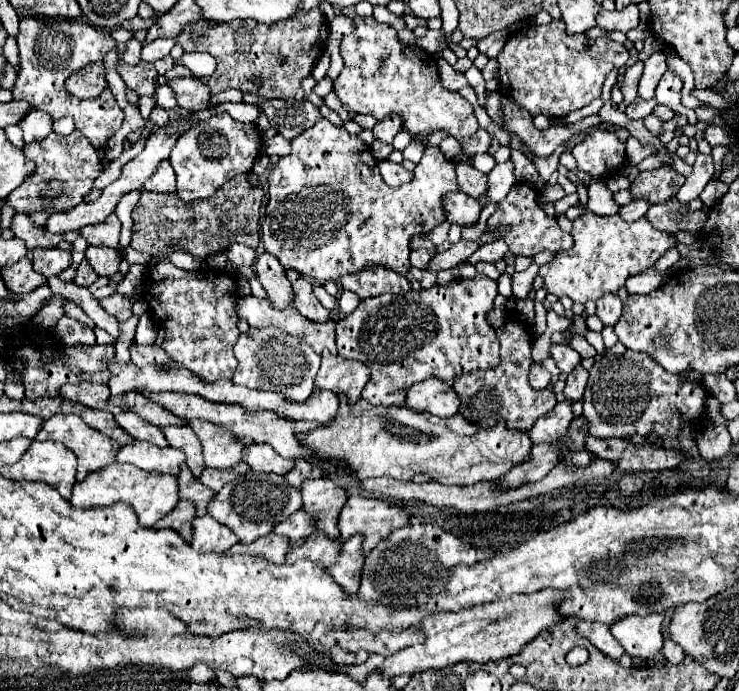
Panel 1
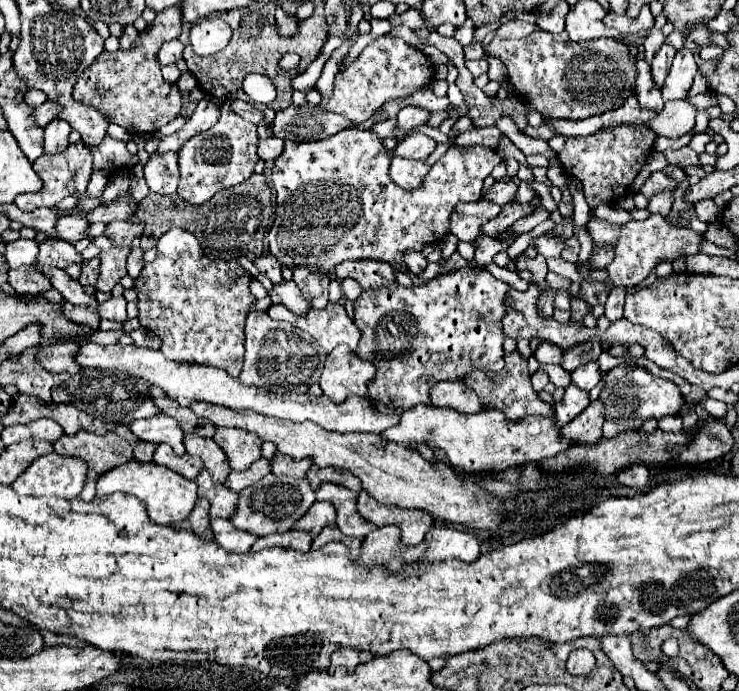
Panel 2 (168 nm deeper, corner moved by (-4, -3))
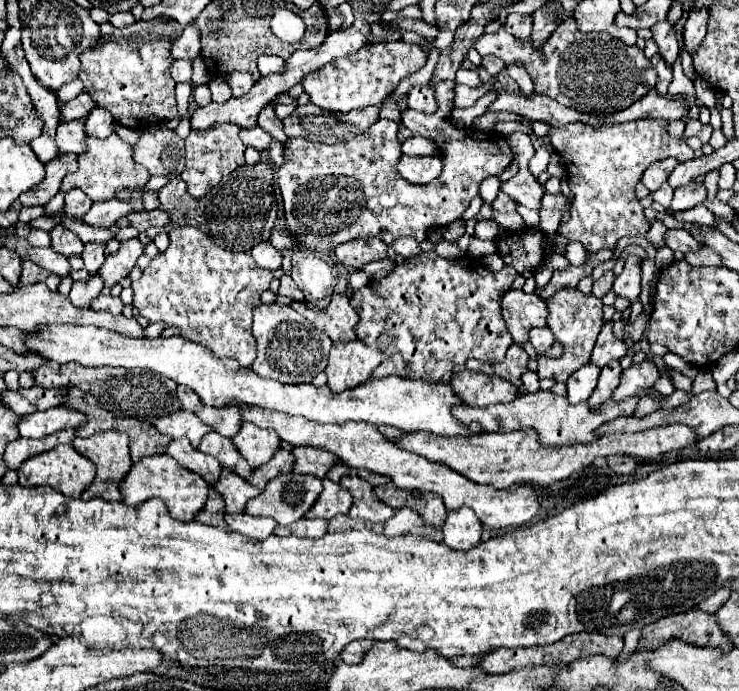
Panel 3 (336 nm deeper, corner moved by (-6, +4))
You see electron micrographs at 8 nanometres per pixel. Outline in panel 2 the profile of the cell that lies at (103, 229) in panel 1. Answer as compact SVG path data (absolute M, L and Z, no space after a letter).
M110 222L106 236L114 242L114 246L130 246L134 238L142 236L144 226L132 222Z

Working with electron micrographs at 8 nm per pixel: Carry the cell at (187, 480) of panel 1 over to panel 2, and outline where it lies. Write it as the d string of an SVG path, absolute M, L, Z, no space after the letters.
M204 470L198 476L198 496L210 500L210 518L230 518L236 512L238 494L226 490L224 484L212 482L210 474Z

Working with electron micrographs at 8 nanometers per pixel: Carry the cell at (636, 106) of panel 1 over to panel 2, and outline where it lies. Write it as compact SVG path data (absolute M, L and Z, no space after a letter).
M638 60L638 80L636 80L636 94L638 102L642 108L660 112L662 110L662 96L660 90L654 86L652 74L650 74L650 64L646 60Z

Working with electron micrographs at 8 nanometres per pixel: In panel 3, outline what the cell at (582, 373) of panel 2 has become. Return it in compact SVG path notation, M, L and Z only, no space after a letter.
M604 323L602 331L596 339L596 345L592 349L590 363L596 367L606 367L610 361L622 359L626 355L626 351L628 351L626 343L612 335L612 323Z

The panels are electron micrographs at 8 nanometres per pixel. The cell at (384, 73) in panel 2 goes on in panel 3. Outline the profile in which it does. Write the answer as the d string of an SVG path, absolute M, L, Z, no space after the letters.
M380 41L368 47L358 49L356 53L336 59L322 67L320 71L302 79L304 91L310 95L310 101L322 109L330 111L352 111L366 109L370 105L382 103L404 79L406 75L418 71L426 63L426 53L418 45L408 45L400 41Z

